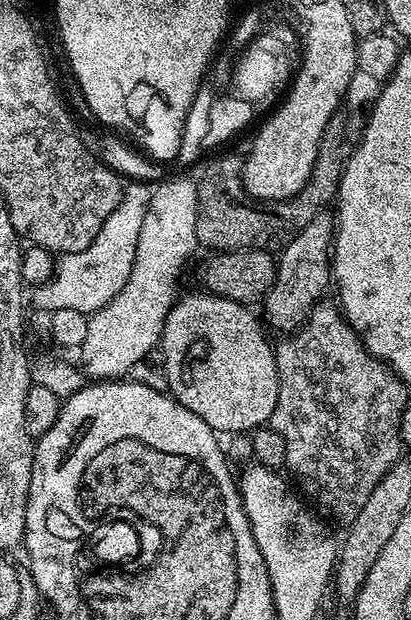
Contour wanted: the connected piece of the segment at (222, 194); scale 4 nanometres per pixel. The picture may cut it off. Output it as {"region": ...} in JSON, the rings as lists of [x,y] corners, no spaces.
{"region":[[[338,111],[331,115],[327,127],[323,131],[323,139],[319,143],[317,152],[317,162],[313,168],[313,173],[307,179],[307,183],[295,196],[287,201],[266,201],[264,203],[257,200],[245,190],[241,183],[241,166],[243,164],[240,156],[229,153],[226,157],[217,157],[205,170],[201,177],[196,178],[197,182],[197,218],[195,219],[195,231],[197,240],[202,246],[205,245],[209,251],[220,251],[222,253],[234,253],[237,249],[268,249],[270,251],[280,251],[285,248],[291,239],[315,219],[315,215],[326,212],[337,200],[337,188],[341,182],[341,176],[345,170],[347,160],[347,148],[345,149],[345,117],[344,112]]]}

